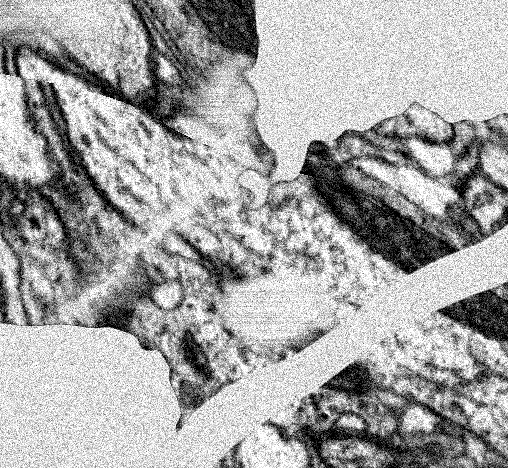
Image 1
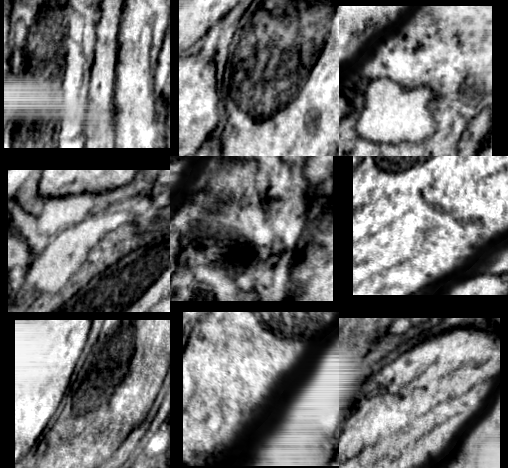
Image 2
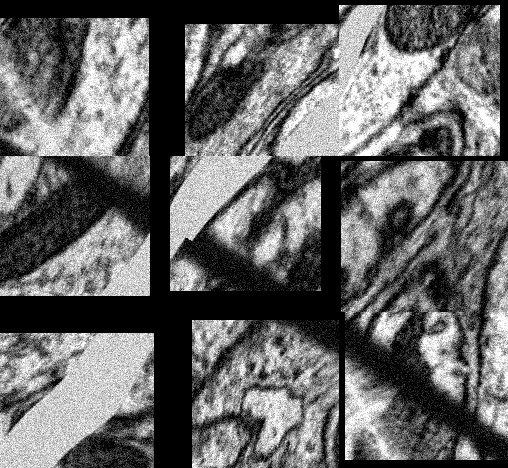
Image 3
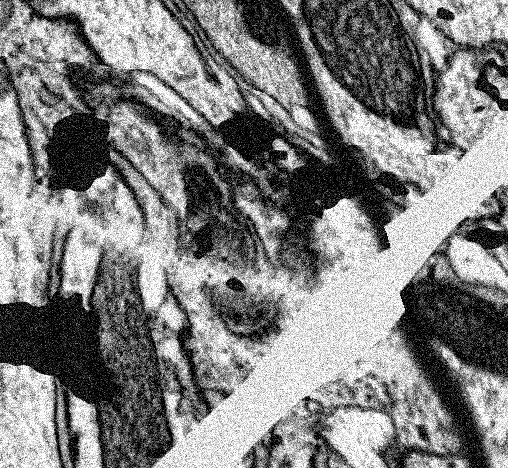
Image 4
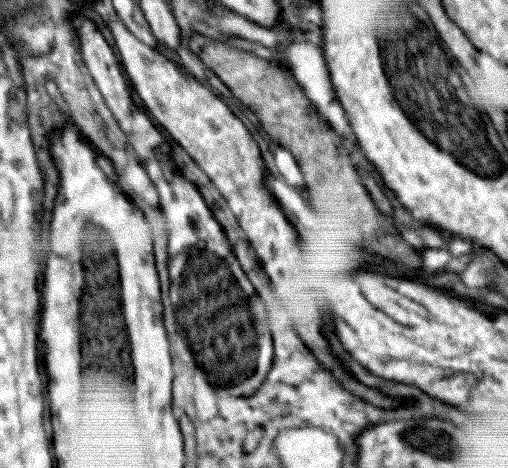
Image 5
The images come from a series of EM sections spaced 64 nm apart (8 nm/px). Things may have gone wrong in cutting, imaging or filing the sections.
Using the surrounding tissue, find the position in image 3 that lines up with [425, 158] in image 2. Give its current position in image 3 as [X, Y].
[30, 269]

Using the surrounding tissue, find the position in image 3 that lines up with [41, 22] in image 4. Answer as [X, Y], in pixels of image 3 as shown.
[427, 85]

